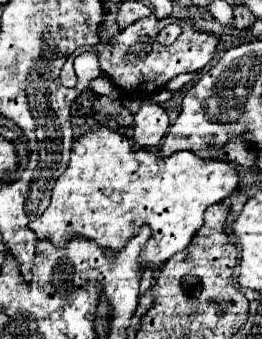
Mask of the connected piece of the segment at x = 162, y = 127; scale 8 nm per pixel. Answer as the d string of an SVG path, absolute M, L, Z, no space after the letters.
M142 103L134 115L134 149L156 147L168 131L168 113L156 103Z

